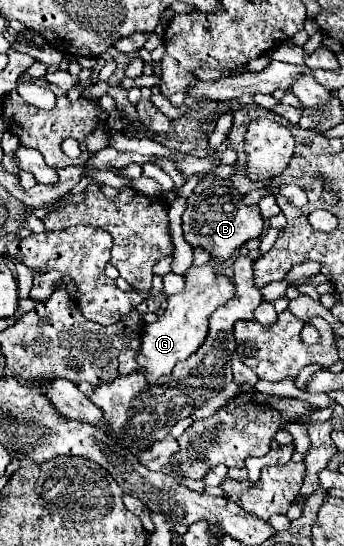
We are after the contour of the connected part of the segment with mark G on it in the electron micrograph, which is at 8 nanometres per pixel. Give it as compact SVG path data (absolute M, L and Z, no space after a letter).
M210 261L202 267L190 267L184 275L184 281L184 289L168 297L168 307L164 315L156 323L144 325L142 329L142 355L138 357L138 363L140 371L146 371L148 379L168 375L180 359L190 357L190 353L194 353L206 339L210 313L226 303L230 297L234 297L234 283L230 275L220 273Z

